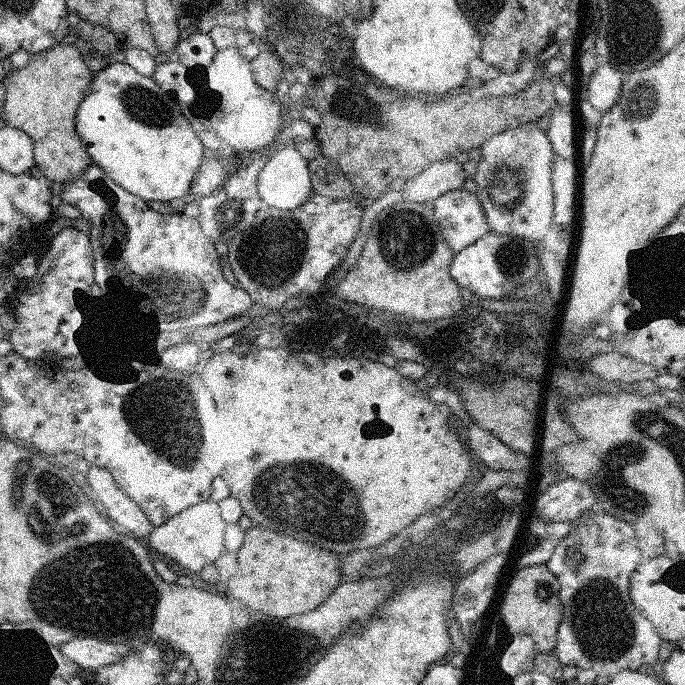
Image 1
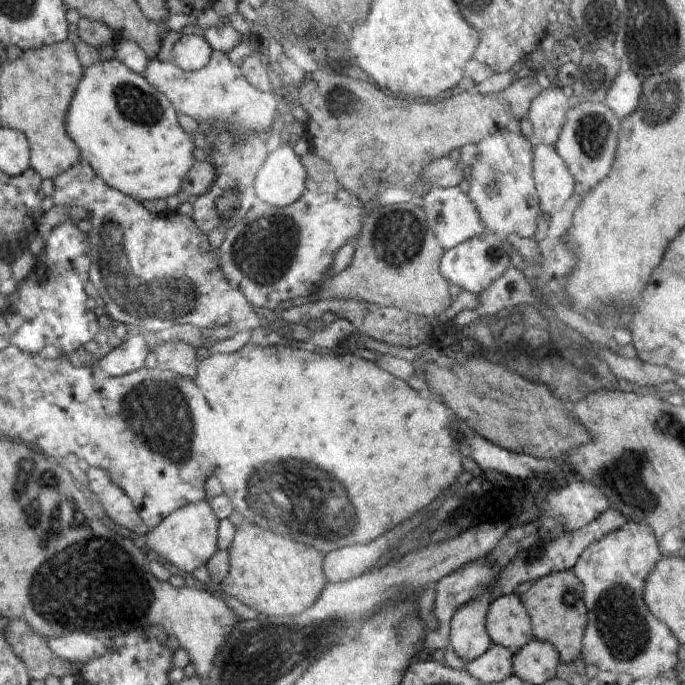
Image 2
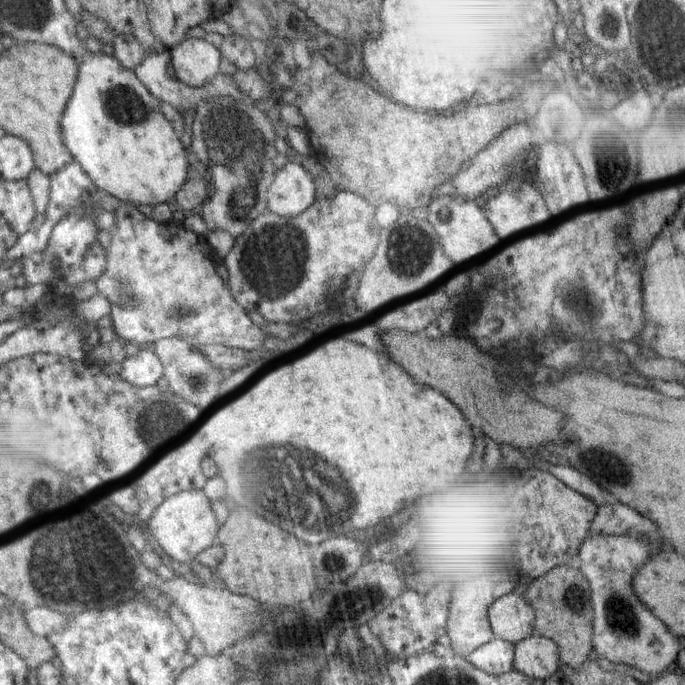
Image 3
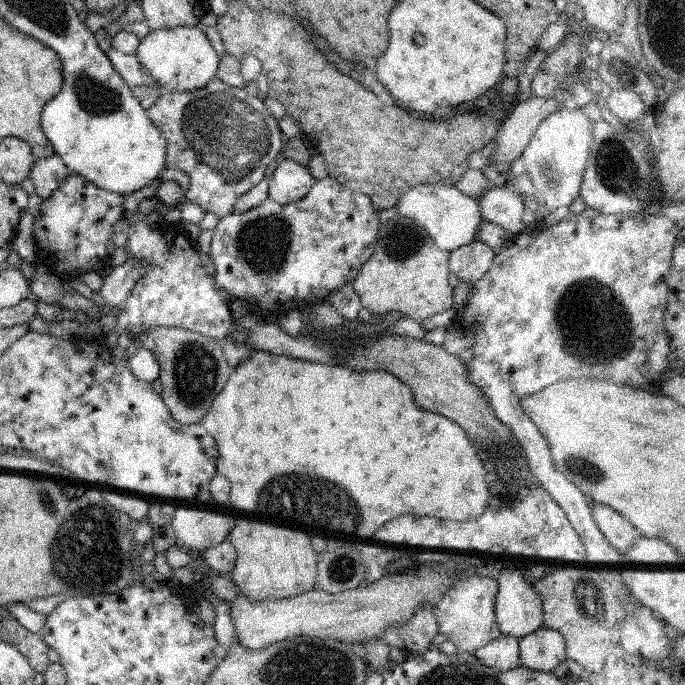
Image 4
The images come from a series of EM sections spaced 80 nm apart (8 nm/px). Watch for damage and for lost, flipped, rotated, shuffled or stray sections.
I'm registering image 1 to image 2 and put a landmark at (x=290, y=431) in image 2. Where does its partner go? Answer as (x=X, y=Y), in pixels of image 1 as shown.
(x=301, y=433)

